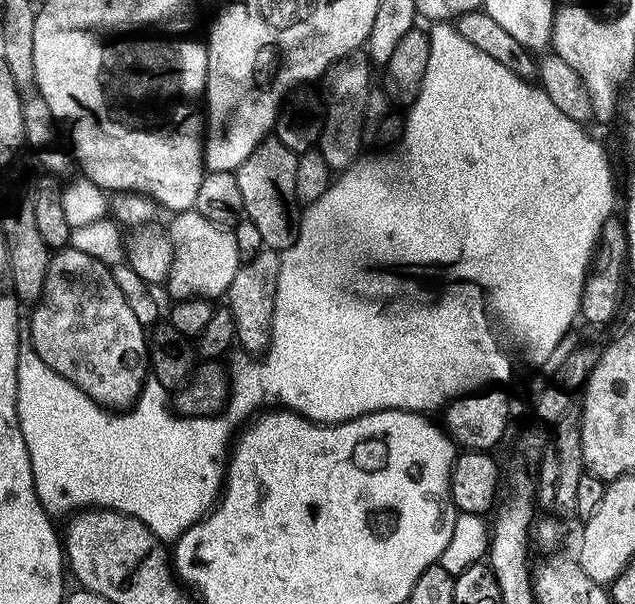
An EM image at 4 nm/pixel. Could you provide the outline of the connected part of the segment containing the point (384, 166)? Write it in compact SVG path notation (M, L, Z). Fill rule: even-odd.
M433 22L427 32L430 65L426 65L426 77L418 97L407 108L403 137L395 147L380 153L384 155L372 155L369 159L361 157L347 171L337 174L326 193L322 193L318 201L307 204L294 245L290 245L290 249L281 254L268 350L263 352L261 359L264 360L260 364L240 359L230 367L230 398L226 404L228 419L224 413L217 413L172 417L169 423L156 423L157 388L152 385L145 386L133 406L119 413L109 413L86 393L82 393L82 389L66 381L66 377L54 373L54 369L50 369L50 365L46 365L46 361L42 361L42 357L38 357L31 346L21 346L18 353L16 398L18 421L26 449L30 453L36 492L49 516L67 516L77 509L95 507L121 511L146 524L157 539L175 541L183 531L199 523L219 499L226 474L226 460L234 439L232 427L239 428L257 409L275 405L280 409L295 411L303 419L327 424L345 423L375 411L432 413L435 407L443 408L452 400L479 392L489 385L508 385L504 383L515 377L519 367L543 368L550 353L558 349L558 341L562 341L562 337L573 330L572 322L577 322L580 314L580 298L584 278L590 270L592 252L596 250L602 225L613 214L612 202L615 199L617 202L618 199L617 192L616 195L612 192L612 171L608 168L608 155L598 140L591 139L584 132L585 128L581 124L570 121L566 113L560 112L558 105L550 101L543 87L510 73L510 69L506 69L506 65L498 65L494 57L486 57L482 49L476 49L470 45L470 41L466 41L466 37L459 35L451 22Z

